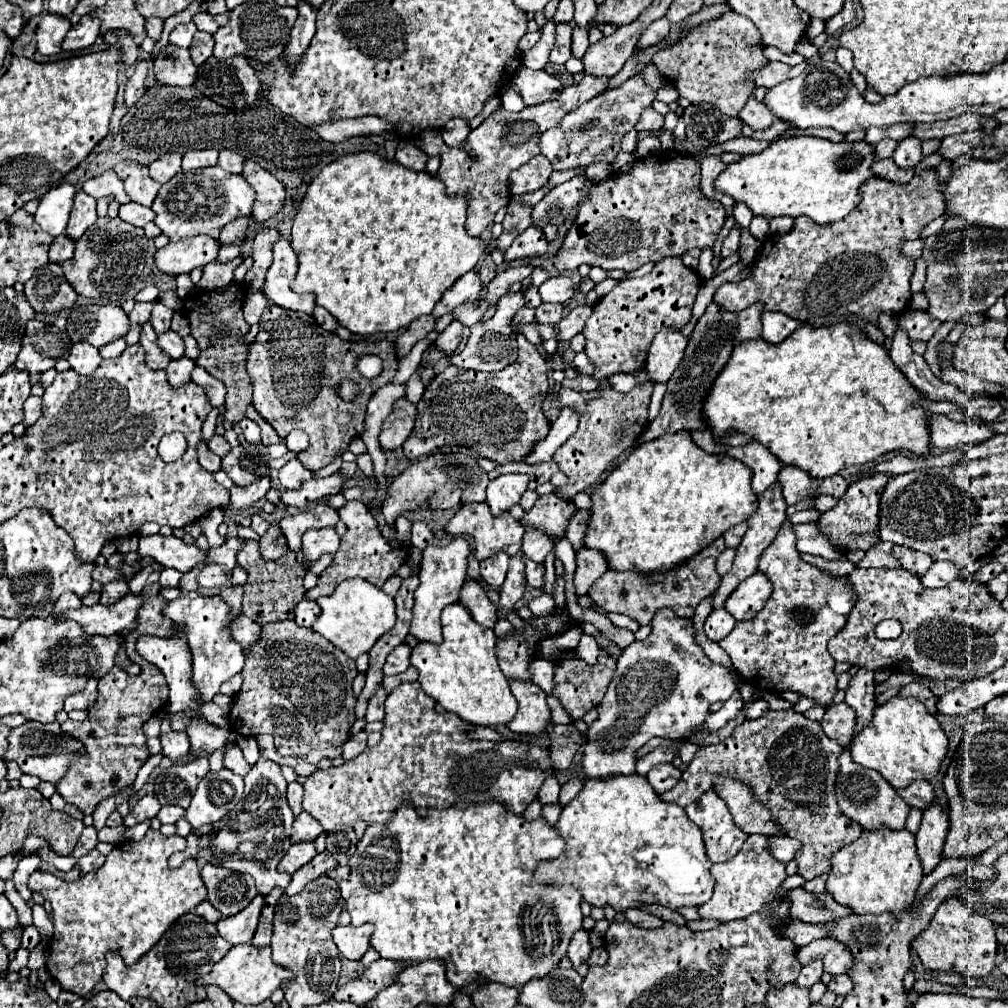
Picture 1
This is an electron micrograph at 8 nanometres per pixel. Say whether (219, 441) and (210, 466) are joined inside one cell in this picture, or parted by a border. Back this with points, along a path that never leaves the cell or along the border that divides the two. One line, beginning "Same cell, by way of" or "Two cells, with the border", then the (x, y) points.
Two cells, with the border (207, 443), (209, 450), (217, 454), (217, 456), (220, 456), (222, 459)

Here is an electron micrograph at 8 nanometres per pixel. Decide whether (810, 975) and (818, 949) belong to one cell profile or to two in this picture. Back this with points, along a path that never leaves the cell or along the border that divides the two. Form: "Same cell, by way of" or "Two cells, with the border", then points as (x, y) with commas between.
Two cells, with the border (802, 966), (808, 966), (811, 962), (814, 962), (815, 960), (821, 960), (822, 965), (824, 966), (824, 971)

